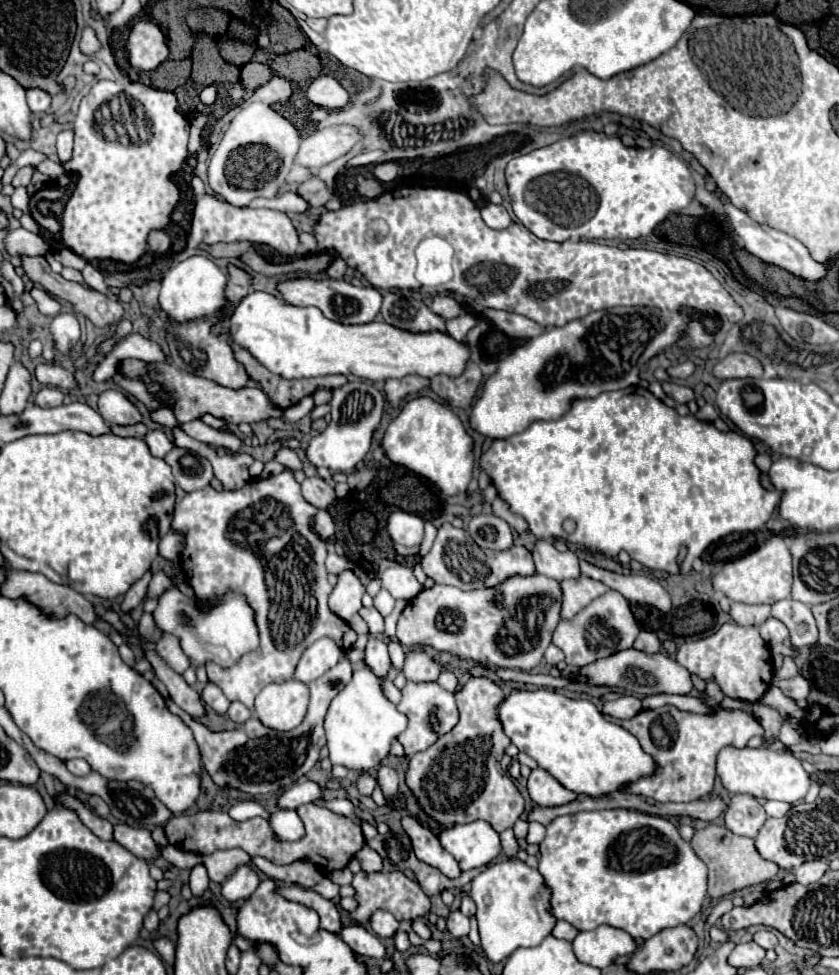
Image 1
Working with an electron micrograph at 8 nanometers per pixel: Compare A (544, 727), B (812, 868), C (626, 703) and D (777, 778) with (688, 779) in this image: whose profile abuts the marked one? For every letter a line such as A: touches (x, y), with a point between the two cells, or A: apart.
A: touches (640, 747)
B: apart
C: touches (626, 719)
D: touches (718, 754)

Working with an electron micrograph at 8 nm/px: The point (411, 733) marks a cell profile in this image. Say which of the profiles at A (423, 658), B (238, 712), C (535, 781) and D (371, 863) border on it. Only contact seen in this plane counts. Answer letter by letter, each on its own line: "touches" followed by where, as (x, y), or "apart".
A: touches (421, 682)
B: apart
C: apart
D: apart

